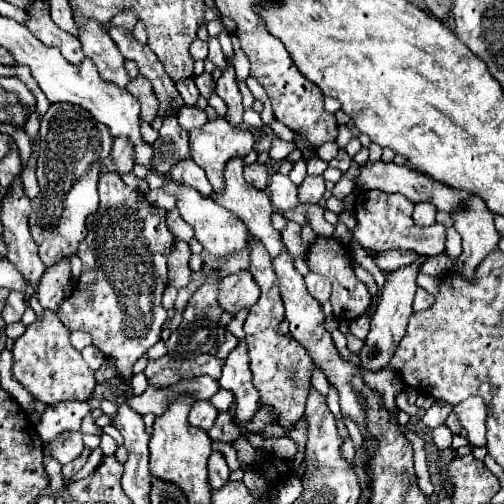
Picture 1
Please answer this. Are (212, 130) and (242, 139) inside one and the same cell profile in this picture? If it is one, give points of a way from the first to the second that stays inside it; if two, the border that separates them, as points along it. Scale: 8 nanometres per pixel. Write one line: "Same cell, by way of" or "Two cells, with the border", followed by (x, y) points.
Same cell, by way of (224, 145)

